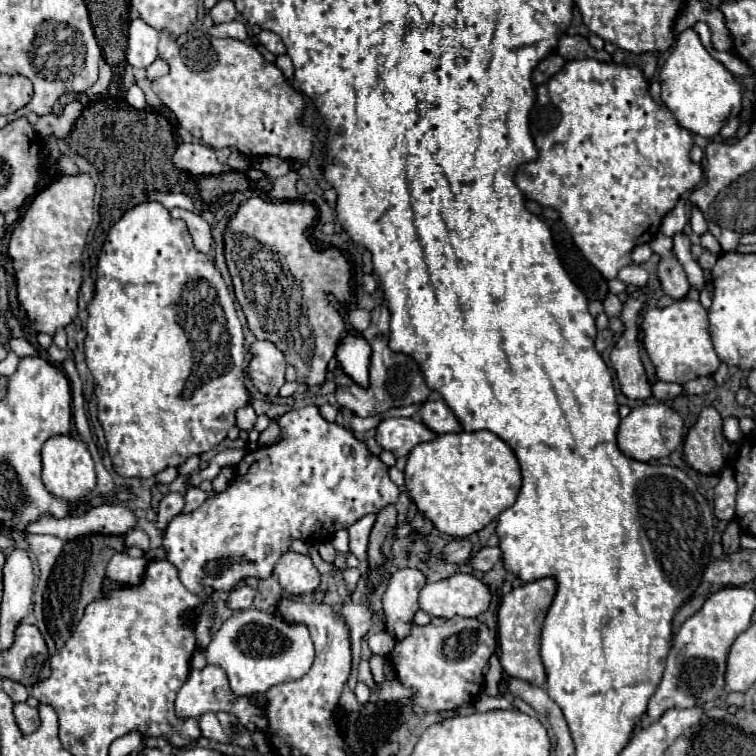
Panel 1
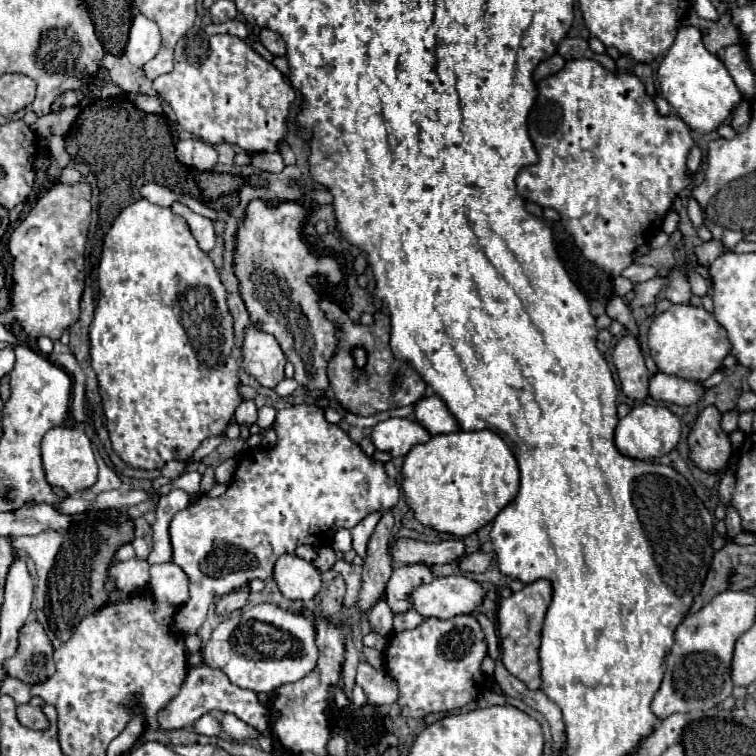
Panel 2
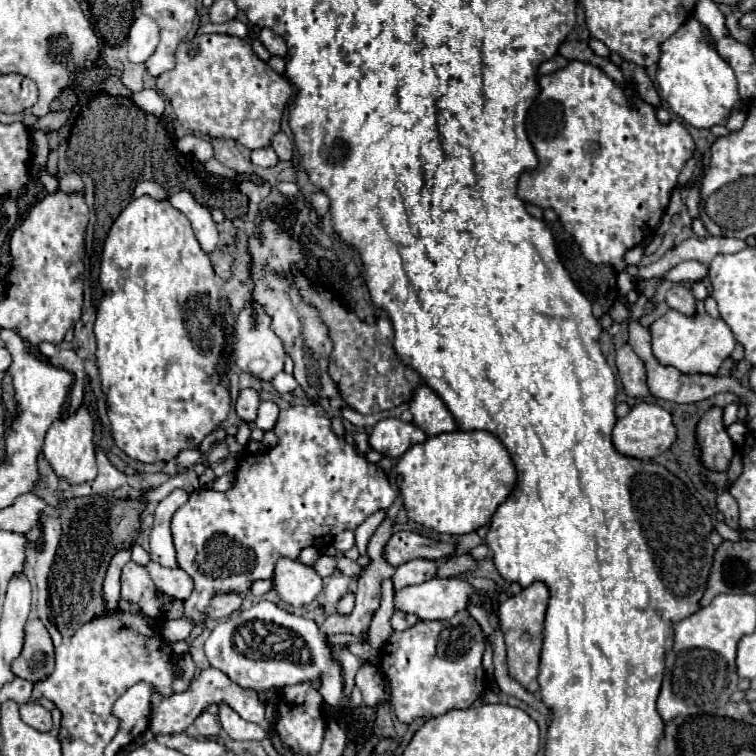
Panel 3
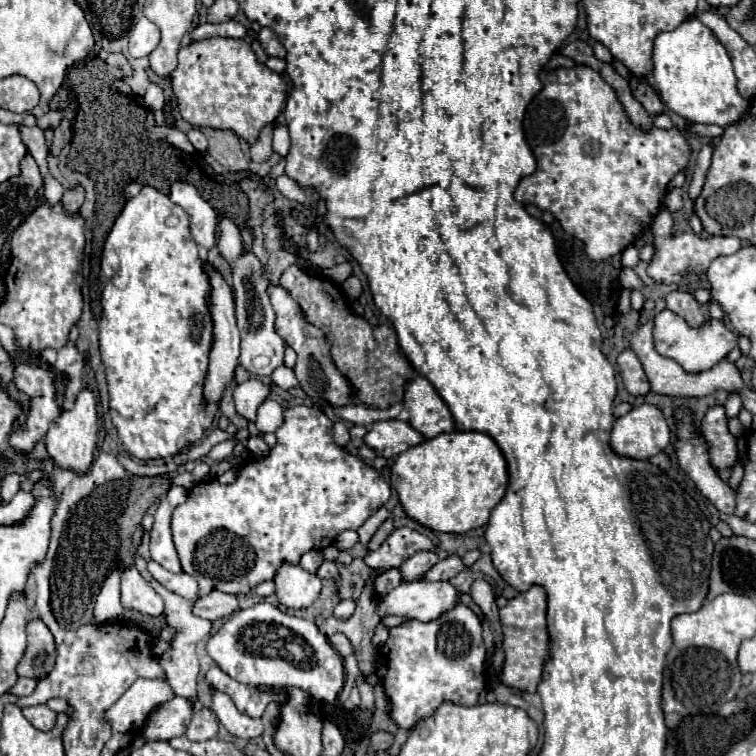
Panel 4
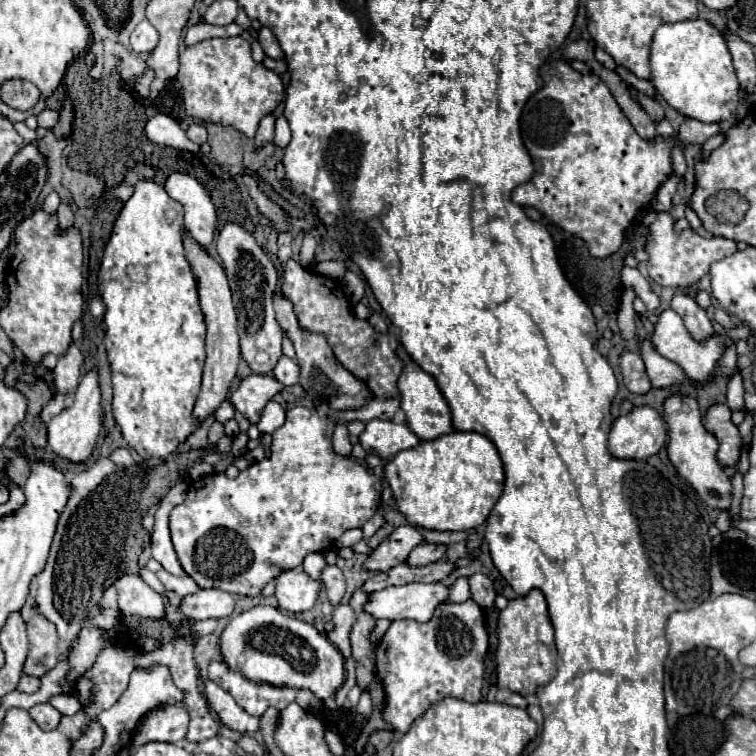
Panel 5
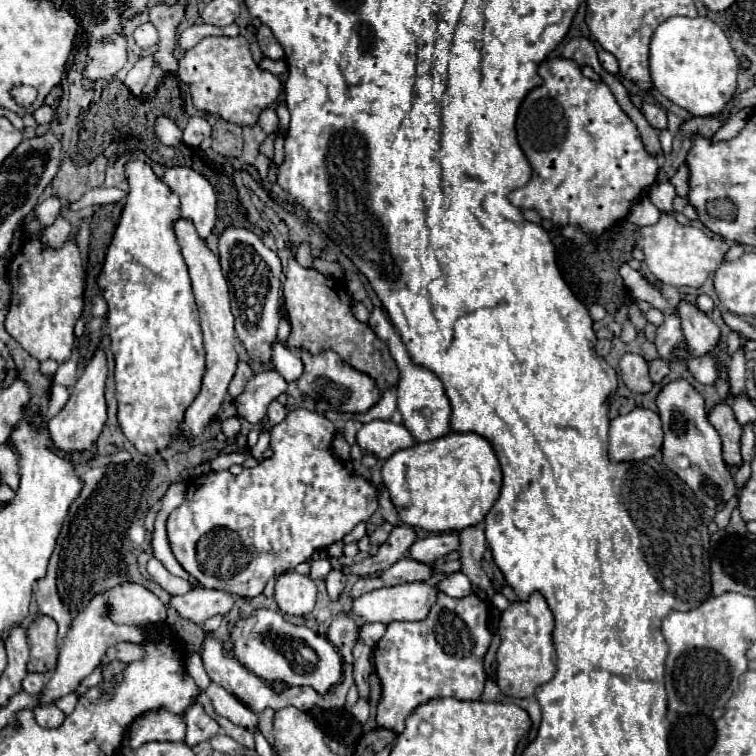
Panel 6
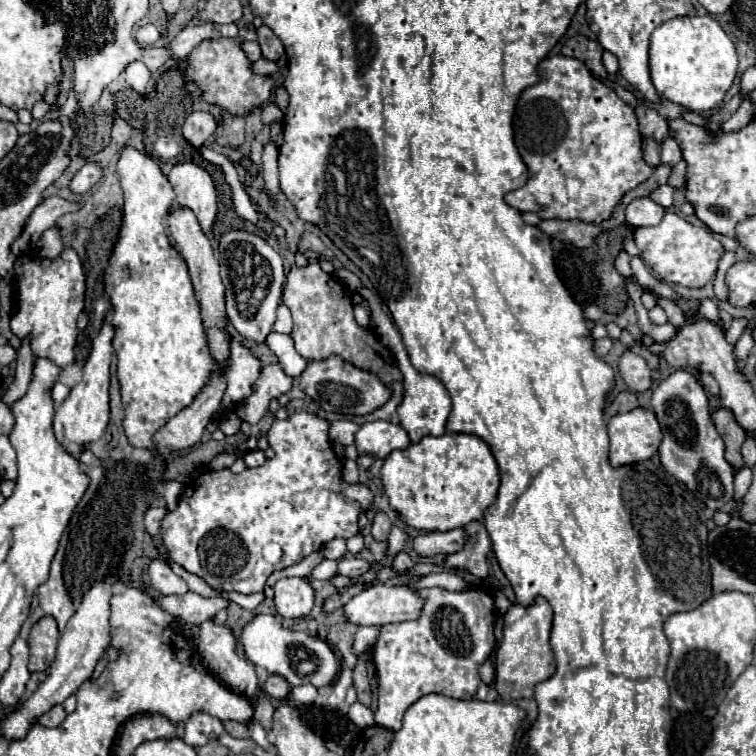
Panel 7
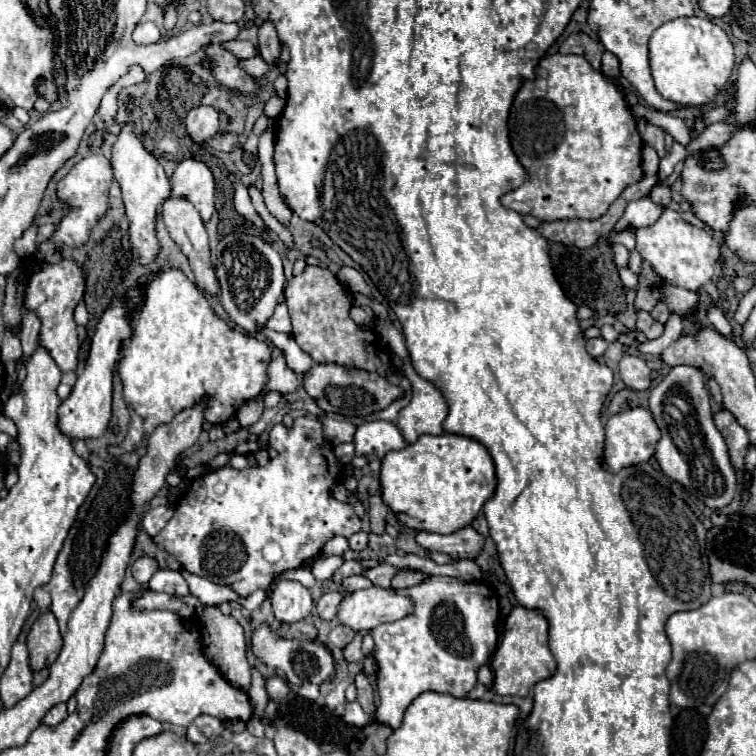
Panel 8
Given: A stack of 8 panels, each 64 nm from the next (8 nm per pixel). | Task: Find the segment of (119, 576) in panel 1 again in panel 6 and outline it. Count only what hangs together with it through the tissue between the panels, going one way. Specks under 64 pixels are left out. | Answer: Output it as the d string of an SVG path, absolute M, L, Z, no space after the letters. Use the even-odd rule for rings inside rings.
M124 582L108 592L108 614L116 624L160 624L166 620L166 608L156 594L136 582Z

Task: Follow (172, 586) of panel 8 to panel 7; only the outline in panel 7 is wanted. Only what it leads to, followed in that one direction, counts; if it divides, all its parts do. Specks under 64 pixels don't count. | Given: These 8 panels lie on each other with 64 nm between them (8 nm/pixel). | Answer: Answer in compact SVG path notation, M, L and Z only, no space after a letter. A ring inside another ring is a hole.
M154 558L150 562L148 574L150 574L150 584L166 596L168 594L186 594L188 592L186 582L180 576L176 576L162 558Z

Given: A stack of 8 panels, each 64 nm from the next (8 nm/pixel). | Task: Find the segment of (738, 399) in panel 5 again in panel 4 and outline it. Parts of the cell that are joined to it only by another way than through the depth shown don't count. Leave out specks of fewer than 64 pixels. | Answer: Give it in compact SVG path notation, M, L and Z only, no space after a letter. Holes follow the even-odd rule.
M730 394L730 398L726 400L724 408L726 408L726 416L728 416L728 418L736 418L738 412L740 412L740 408L742 408L742 402L740 402L738 394Z

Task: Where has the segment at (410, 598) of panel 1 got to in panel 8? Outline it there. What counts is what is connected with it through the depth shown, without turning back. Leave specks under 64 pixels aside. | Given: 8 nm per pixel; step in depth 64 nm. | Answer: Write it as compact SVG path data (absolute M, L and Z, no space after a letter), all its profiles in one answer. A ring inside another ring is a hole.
M472 526L460 528L452 534L418 532L416 542L428 552L444 552L454 558L474 558L484 546L484 538Z

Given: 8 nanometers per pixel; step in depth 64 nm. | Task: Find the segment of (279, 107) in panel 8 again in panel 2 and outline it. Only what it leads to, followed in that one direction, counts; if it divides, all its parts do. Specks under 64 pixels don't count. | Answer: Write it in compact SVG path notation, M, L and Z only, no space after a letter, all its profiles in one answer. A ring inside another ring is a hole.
M264 152L264 154L254 154L252 156L252 166L256 166L258 170L278 174L278 172L284 170L284 160L282 160L282 156L278 152L274 152L274 154Z

